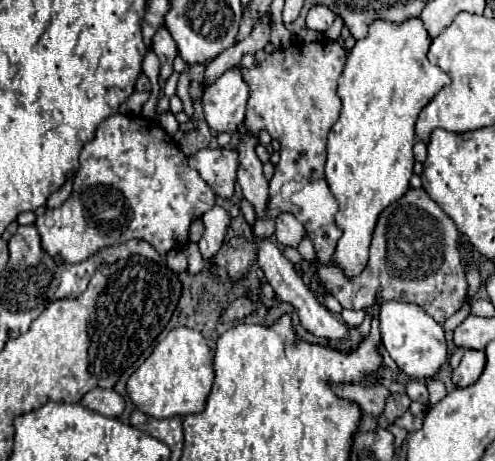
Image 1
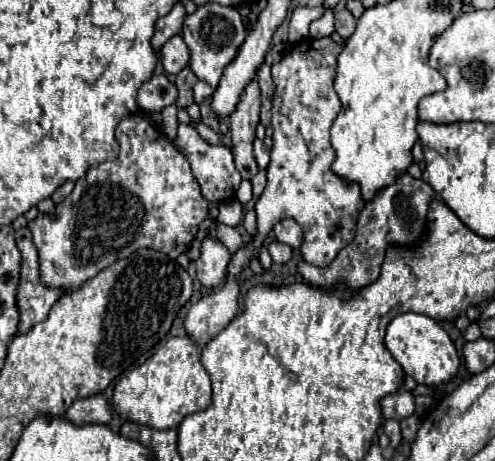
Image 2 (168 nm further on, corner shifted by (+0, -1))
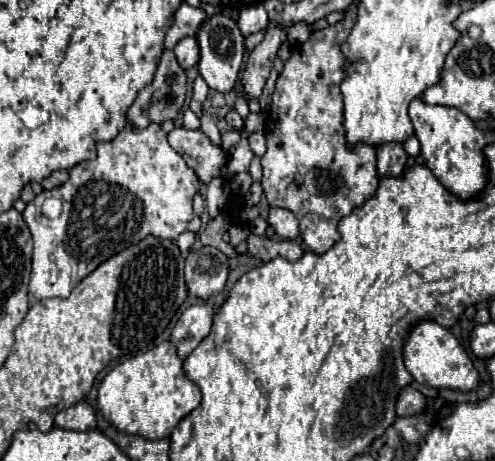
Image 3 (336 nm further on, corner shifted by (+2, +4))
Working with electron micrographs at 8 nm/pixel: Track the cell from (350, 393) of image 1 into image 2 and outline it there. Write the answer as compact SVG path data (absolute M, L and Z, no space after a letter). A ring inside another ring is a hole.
M399 389L399 391L383 397L379 401L379 405L381 405L385 419L391 419L391 417L393 419L405 419L405 417L413 415L413 411L415 411L415 399L405 389Z

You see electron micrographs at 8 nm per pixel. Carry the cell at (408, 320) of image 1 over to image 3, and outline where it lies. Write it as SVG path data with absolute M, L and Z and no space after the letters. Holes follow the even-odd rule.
M423 320L411 330L411 336L405 344L405 364L415 382L425 386L451 388L461 392L475 392L479 386L479 372L475 370L467 350L447 328L433 320Z

